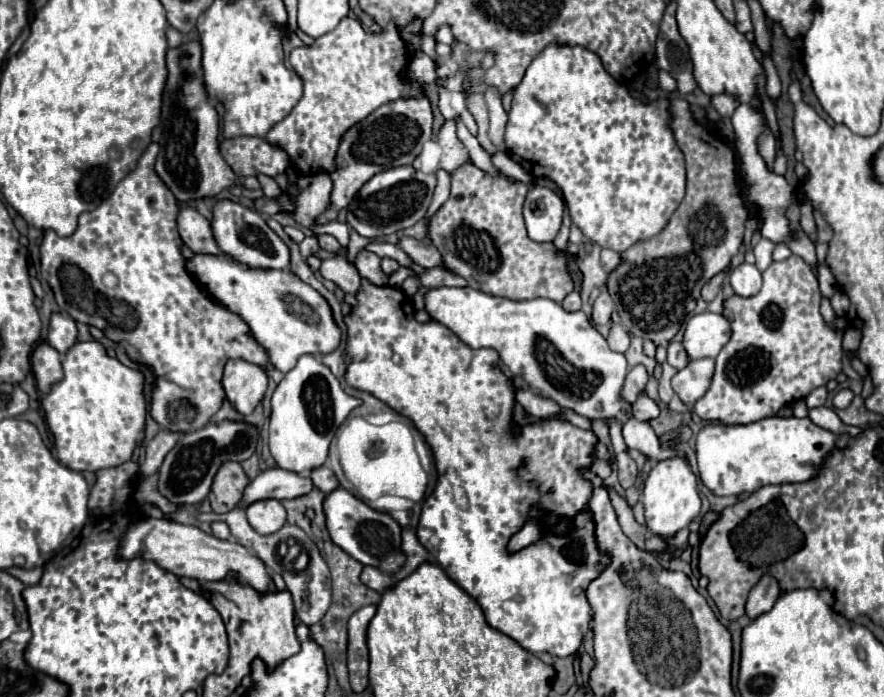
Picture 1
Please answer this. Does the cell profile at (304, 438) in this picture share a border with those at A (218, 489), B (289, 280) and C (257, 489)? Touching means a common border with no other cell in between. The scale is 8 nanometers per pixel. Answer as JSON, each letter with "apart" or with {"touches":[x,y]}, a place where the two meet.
{"A":"apart","B":{"touches":[298,359]},"C":{"touches":[291,470]}}

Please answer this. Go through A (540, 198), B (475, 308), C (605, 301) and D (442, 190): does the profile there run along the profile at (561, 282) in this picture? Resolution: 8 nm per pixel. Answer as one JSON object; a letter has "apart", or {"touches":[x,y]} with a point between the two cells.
{"A":{"touches":[525,222]},"B":{"touches":[511,298]},"C":"apart","D":{"touches":[447,198]}}

